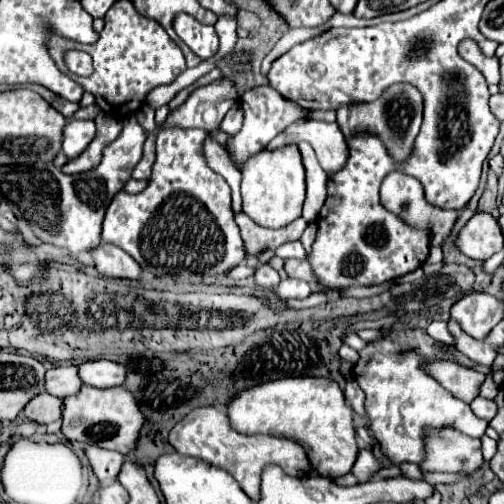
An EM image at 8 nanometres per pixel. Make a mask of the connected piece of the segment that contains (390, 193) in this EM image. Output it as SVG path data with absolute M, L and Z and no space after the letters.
M399 170L389 172L383 178L381 204L387 210L391 210L393 214L397 214L399 218L403 218L405 222L411 222L411 226L423 226L423 228L431 230L431 246L441 246L449 238L449 232L457 220L457 210L439 210L435 206L429 206L425 200L423 184L417 178L405 174L405 172L399 172Z

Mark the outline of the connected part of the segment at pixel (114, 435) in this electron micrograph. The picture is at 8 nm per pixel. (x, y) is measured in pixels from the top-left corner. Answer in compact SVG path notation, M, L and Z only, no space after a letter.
M81 386L79 394L73 394L63 400L63 424L61 434L69 442L85 442L107 450L117 450L121 454L129 454L139 438L139 430L145 418L131 394L123 390L123 386L115 388L91 388Z

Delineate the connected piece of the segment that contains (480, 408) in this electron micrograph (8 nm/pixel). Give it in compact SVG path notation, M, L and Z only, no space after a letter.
M481 395L477 396L470 407L474 414L490 422L497 414L498 408L493 400L486 399Z

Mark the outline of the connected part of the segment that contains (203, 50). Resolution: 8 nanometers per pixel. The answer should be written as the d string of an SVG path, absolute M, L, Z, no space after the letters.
M177 14L173 20L173 30L203 60L211 58L219 50L219 36L215 28L197 22L189 14Z

